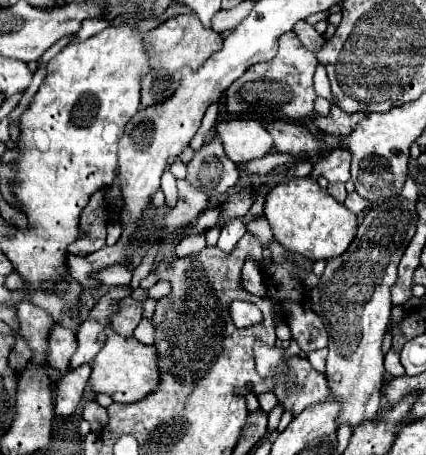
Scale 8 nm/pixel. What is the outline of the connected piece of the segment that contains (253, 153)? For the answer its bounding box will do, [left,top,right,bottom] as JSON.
[216,119,272,163]

